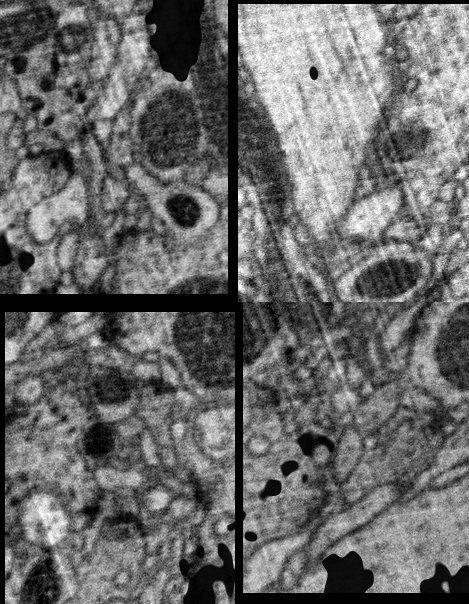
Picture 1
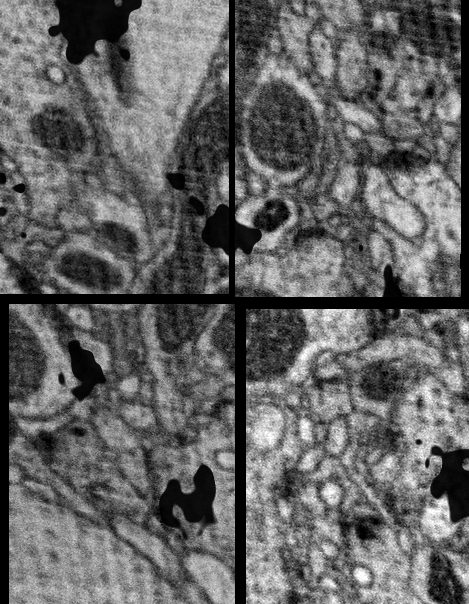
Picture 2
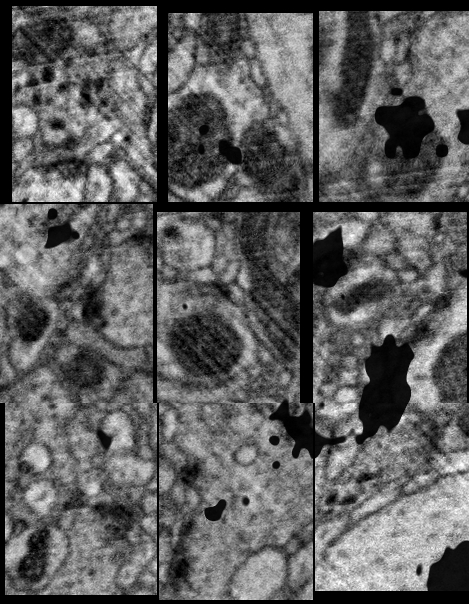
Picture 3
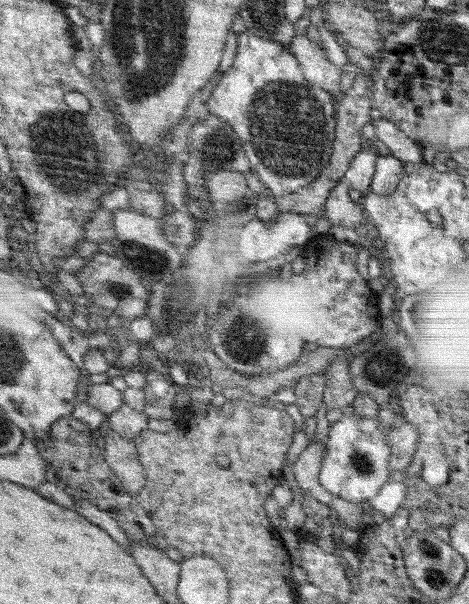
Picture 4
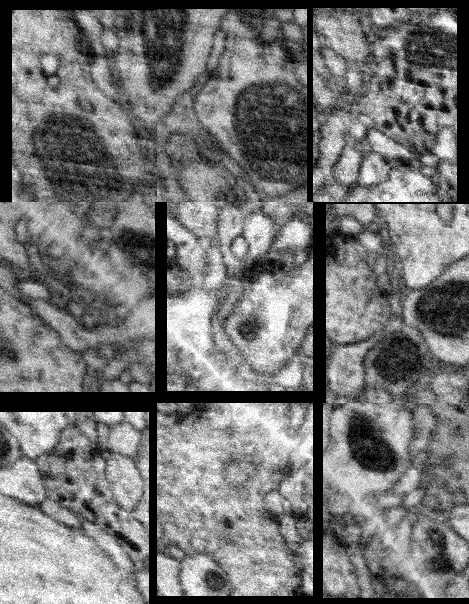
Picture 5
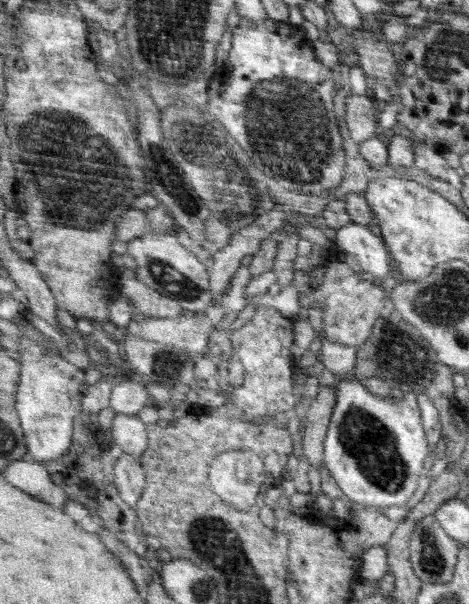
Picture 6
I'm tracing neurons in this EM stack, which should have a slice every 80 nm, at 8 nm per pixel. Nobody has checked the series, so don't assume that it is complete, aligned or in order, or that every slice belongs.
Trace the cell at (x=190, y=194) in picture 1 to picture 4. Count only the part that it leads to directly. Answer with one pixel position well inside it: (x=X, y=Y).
(x=259, y=241)

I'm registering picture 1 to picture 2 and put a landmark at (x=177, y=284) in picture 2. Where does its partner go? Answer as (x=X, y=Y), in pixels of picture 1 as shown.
(x=288, y=296)

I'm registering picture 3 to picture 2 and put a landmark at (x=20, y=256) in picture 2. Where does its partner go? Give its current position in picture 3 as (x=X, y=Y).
(x=441, y=279)

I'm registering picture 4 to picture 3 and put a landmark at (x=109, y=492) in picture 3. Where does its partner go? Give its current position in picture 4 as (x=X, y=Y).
(x=359, y=504)

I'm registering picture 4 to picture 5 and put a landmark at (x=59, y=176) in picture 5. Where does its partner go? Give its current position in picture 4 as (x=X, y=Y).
(x=52, y=171)

